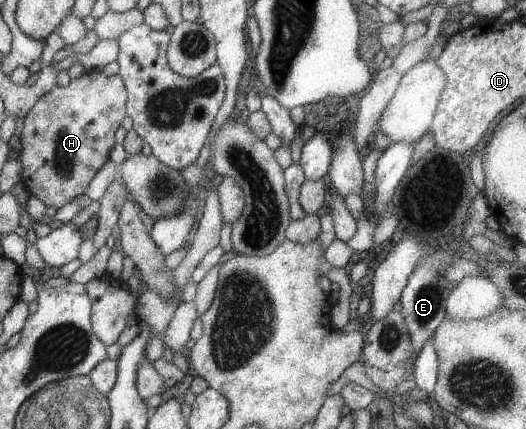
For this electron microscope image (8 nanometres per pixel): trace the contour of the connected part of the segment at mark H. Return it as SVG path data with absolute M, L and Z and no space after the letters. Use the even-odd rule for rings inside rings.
M84 71L78 78L70 79L65 87L51 86L24 117L18 160L21 164L20 183L25 192L35 196L45 207L54 206L56 209L71 202L75 196L83 195L95 172L108 161L114 146L113 134L126 115L126 95L119 76L104 76L100 71Z

